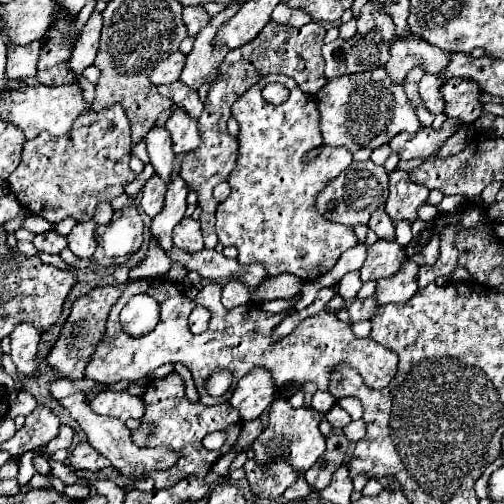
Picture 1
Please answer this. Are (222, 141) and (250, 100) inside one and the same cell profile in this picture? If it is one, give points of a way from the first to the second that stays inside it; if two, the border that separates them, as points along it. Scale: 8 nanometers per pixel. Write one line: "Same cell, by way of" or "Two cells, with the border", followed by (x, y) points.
Two cells, with the border (231, 115), (231, 107), (238, 98), (241, 98), (245, 91), (253, 88), (253, 85), (256, 85), (263, 77), (270, 74), (280, 74)

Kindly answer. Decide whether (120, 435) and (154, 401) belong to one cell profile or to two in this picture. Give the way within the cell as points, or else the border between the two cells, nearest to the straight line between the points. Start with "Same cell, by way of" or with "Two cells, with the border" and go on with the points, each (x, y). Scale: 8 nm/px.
Two cells, with the border (132, 432), (131, 439), (133, 440), (133, 443), (137, 445), (137, 447), (155, 448), (163, 446), (170, 447), (171, 449), (176, 449), (180, 453)

